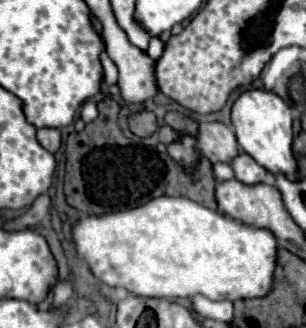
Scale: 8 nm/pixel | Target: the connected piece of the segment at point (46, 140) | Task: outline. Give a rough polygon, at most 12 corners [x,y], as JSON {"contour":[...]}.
{"contour":[[57,128],[37,130],[39,144],[55,154],[61,146]]}

